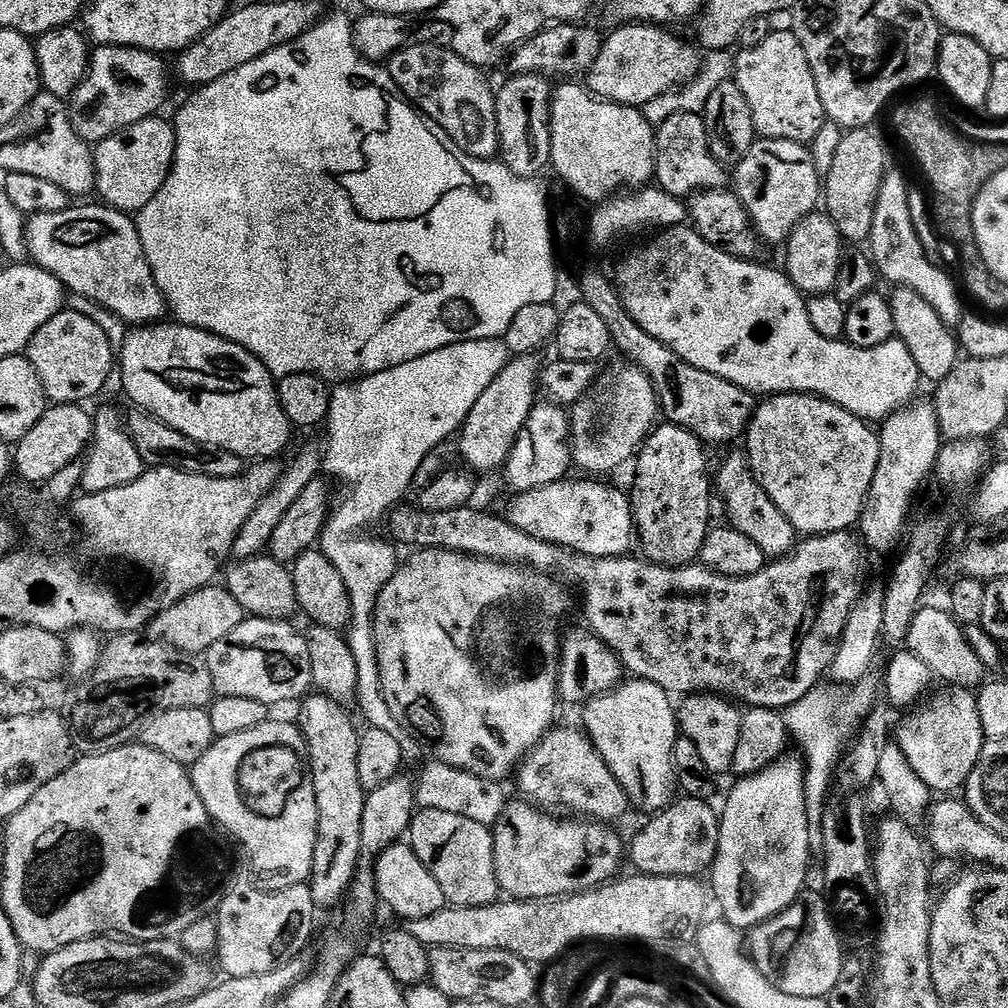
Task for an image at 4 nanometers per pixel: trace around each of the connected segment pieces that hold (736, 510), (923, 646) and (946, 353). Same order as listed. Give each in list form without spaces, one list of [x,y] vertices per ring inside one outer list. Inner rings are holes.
[[[740,457],[730,459],[722,468],[717,480],[718,492],[726,506],[728,518],[739,535],[746,536],[769,559],[780,559],[795,549],[798,533],[792,523],[782,514],[766,494],[766,490],[756,480],[752,469]]]
[[[921,607],[912,617],[907,647],[920,656],[922,662],[926,663],[939,679],[941,676],[944,682],[958,688],[975,689],[985,683],[986,665],[973,648],[971,639],[967,635],[964,637],[965,629],[945,609],[944,612],[940,608]]]
[[[900,286],[890,298],[893,331],[906,342],[921,375],[933,383],[946,379],[949,372],[957,365],[960,348],[955,335],[948,330],[949,325],[940,317],[937,310],[931,306],[920,294],[910,287]]]

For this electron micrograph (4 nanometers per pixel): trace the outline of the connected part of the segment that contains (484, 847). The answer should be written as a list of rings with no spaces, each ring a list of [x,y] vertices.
[[[421,807],[412,818],[410,843],[414,854],[418,854],[420,861],[442,886],[444,899],[451,907],[469,908],[497,903],[501,891],[496,877],[491,827],[446,810]]]

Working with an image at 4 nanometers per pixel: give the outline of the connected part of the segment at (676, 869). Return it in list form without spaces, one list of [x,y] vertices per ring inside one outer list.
[[[691,797],[684,799],[685,801],[680,800],[680,798],[675,799],[672,804],[668,806],[665,810],[658,812],[654,817],[651,817],[651,820],[646,828],[642,829],[633,840],[630,840],[630,856],[634,858],[634,864],[636,866],[635,871],[637,873],[646,875],[646,876],[695,876],[699,877],[700,872],[707,873],[711,869],[712,861],[716,859],[716,845],[718,843],[717,835],[719,833],[719,813],[714,812],[713,808],[708,804],[709,801],[706,801],[703,797]]]

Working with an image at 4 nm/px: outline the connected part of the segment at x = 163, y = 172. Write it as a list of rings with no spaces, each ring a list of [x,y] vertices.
[[[160,119],[139,120],[95,145],[95,191],[100,192],[99,199],[105,205],[120,212],[136,214],[162,190],[175,158],[176,129],[169,121],[167,124]]]

